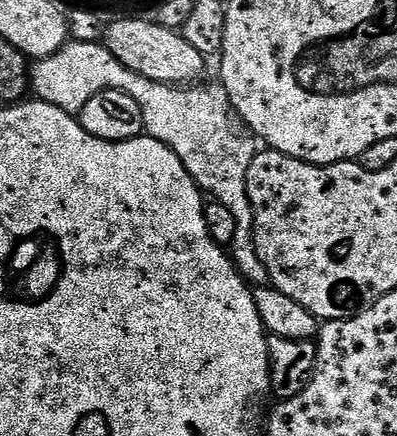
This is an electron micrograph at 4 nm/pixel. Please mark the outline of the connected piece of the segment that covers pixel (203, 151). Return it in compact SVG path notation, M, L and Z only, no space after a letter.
M71 40L61 50L57 50L57 54L46 56L43 60L36 60L29 68L30 91L38 99L65 110L73 117L78 117L79 112L85 110L85 102L89 102L89 98L93 98L97 94L108 92L108 90L129 94L129 98L133 98L133 102L137 102L137 106L141 106L146 135L169 146L169 150L173 150L173 154L177 154L177 158L181 158L181 166L185 166L185 170L189 170L197 187L206 193L214 203L225 206L232 212L233 219L237 222L237 234L235 241L229 246L229 255L235 267L239 269L240 276L247 281L248 285L255 288L266 288L271 284L271 279L255 249L255 215L247 193L249 162L253 162L257 144L249 135L248 129L240 120L235 109L231 107L231 99L222 83L203 83L199 82L194 86L180 86L165 82L153 82L149 78L145 78L141 74L133 74L133 70L121 66L121 62L117 62L117 58L113 58L113 54L106 44L93 41Z

